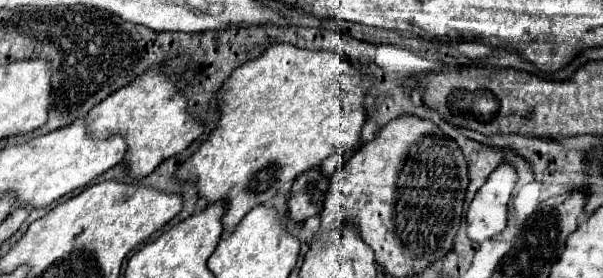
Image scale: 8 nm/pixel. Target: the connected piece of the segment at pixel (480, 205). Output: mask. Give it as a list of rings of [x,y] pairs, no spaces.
[[[508,163],[500,165],[472,199],[466,215],[466,235],[476,241],[488,241],[506,227],[506,205],[516,185],[516,171]]]

